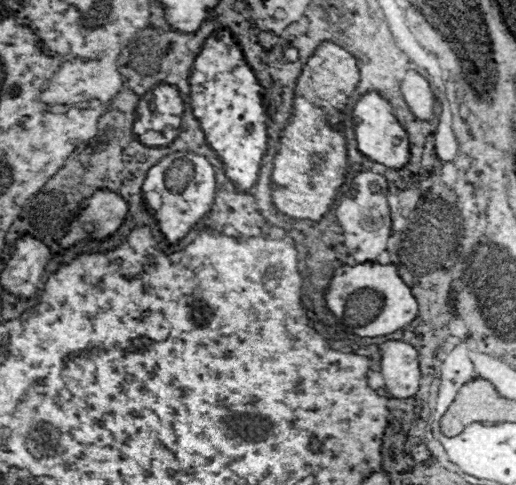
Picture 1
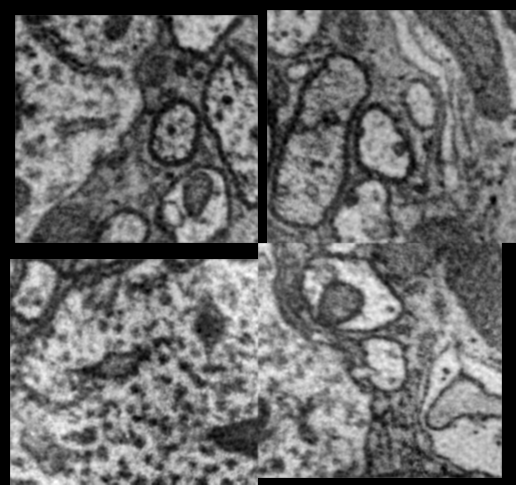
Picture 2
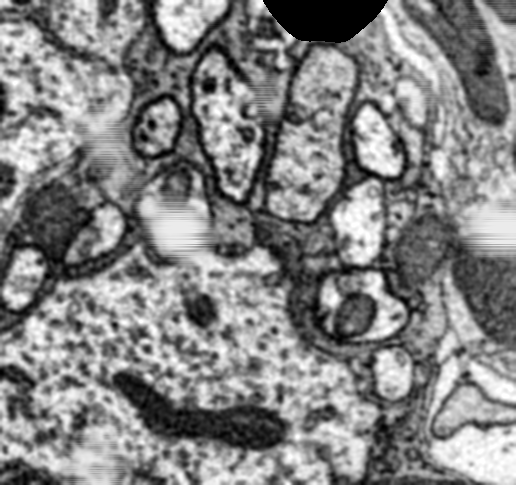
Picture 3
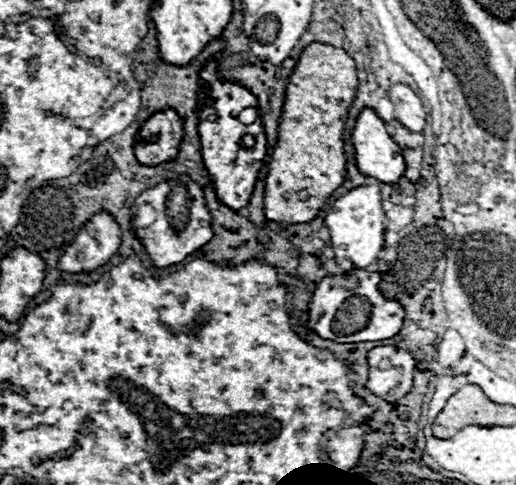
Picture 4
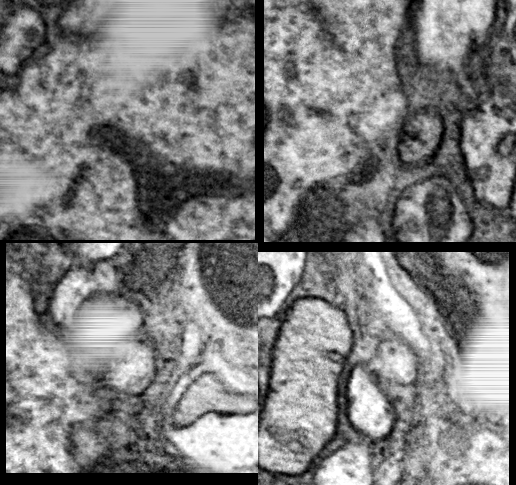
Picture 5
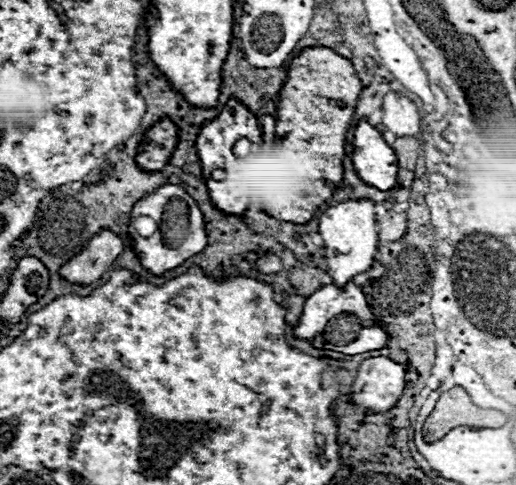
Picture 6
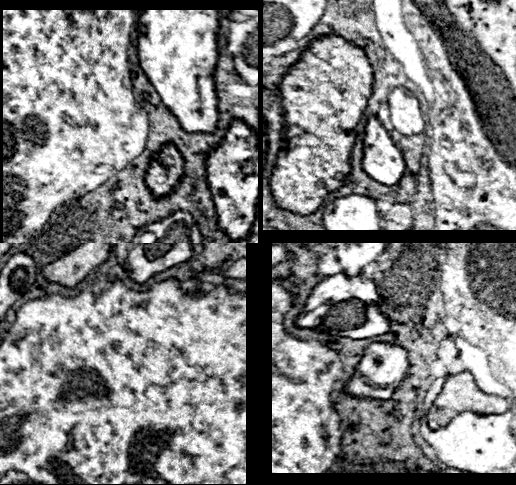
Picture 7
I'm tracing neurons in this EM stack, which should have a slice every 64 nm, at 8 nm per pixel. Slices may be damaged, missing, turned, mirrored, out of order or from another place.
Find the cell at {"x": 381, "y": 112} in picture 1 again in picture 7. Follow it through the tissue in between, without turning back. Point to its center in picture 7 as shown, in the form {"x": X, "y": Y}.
{"x": 382, "y": 160}

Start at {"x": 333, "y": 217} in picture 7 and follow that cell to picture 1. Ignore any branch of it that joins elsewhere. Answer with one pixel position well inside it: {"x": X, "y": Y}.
{"x": 366, "y": 221}

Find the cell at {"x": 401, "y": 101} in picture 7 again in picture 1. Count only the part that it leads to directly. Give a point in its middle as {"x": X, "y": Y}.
{"x": 416, "y": 91}

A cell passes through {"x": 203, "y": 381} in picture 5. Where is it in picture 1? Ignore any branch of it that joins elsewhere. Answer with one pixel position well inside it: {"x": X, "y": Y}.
{"x": 479, "y": 402}

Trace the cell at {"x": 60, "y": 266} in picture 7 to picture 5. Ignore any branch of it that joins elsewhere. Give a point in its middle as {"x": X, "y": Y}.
{"x": 96, "y": 1}

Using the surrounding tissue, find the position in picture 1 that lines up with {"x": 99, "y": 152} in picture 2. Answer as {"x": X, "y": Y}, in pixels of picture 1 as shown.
{"x": 82, "y": 135}

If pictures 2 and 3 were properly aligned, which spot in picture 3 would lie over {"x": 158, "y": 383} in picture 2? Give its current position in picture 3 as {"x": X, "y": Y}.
{"x": 149, "y": 367}

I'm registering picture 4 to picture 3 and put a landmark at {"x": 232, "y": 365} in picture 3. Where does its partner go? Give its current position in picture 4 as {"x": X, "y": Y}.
{"x": 233, "y": 367}

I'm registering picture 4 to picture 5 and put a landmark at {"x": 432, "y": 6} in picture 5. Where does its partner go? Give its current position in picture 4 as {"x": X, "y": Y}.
{"x": 170, "y": 12}

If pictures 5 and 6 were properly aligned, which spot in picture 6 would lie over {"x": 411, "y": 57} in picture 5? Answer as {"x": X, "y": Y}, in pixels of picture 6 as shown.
{"x": 148, "y": 58}

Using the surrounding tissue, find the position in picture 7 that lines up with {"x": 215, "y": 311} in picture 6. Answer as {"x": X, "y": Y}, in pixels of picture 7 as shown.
{"x": 191, "y": 313}

